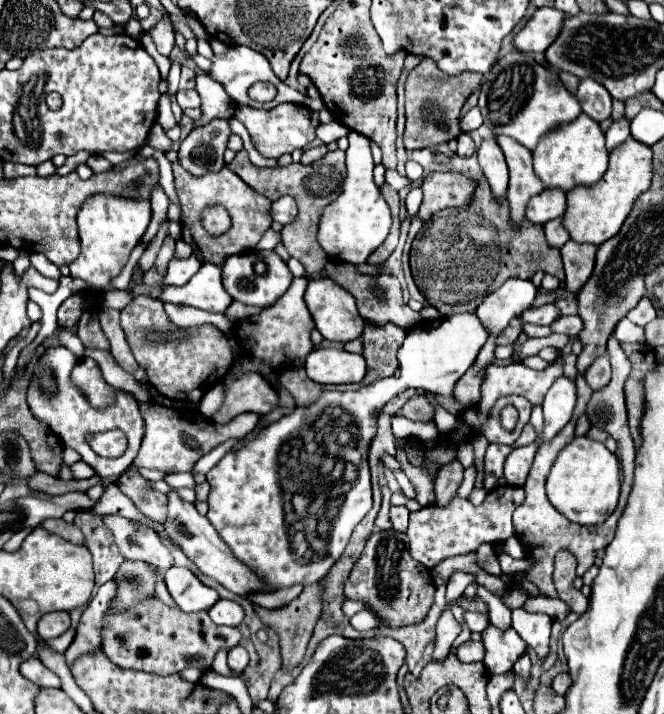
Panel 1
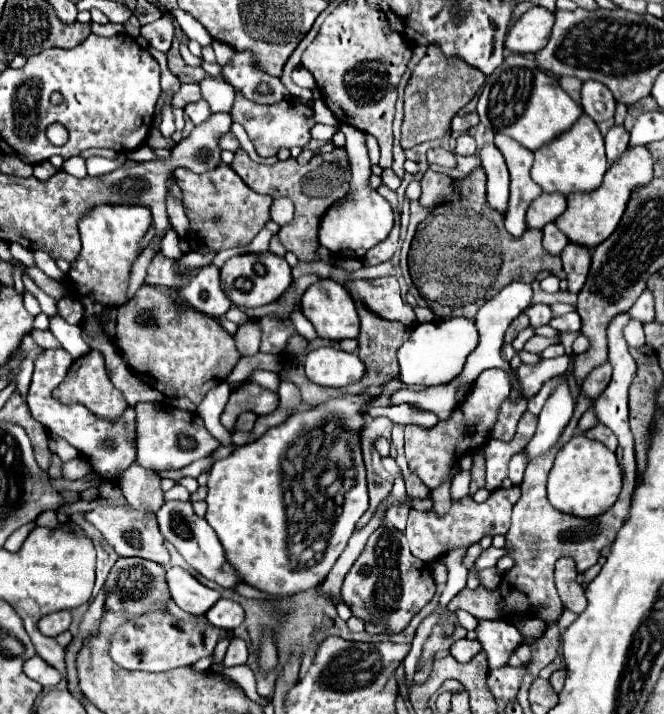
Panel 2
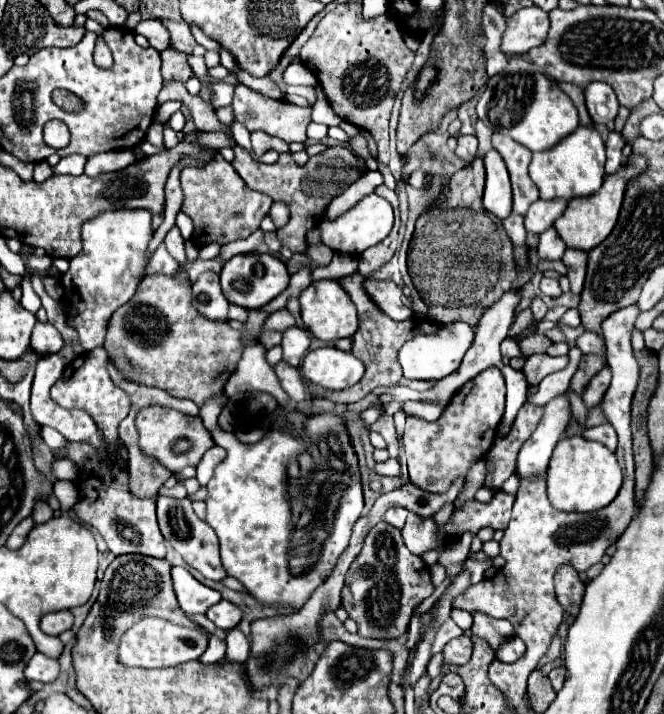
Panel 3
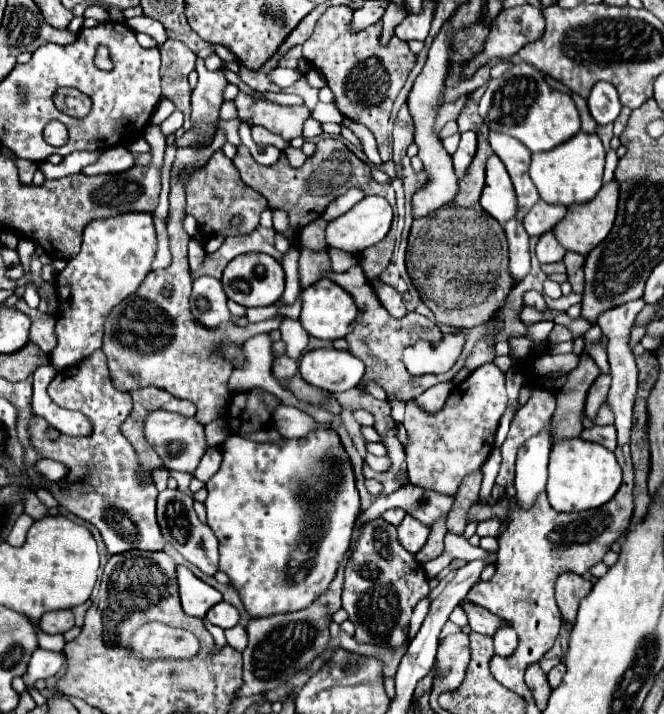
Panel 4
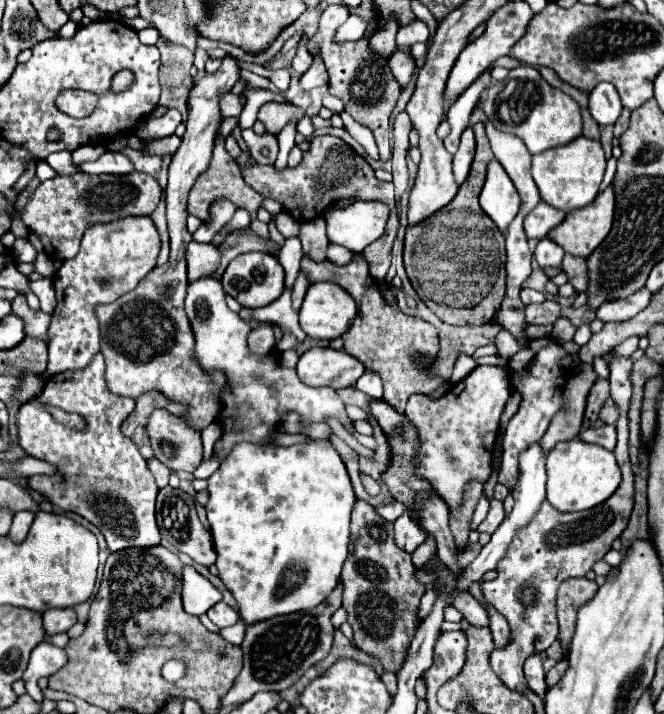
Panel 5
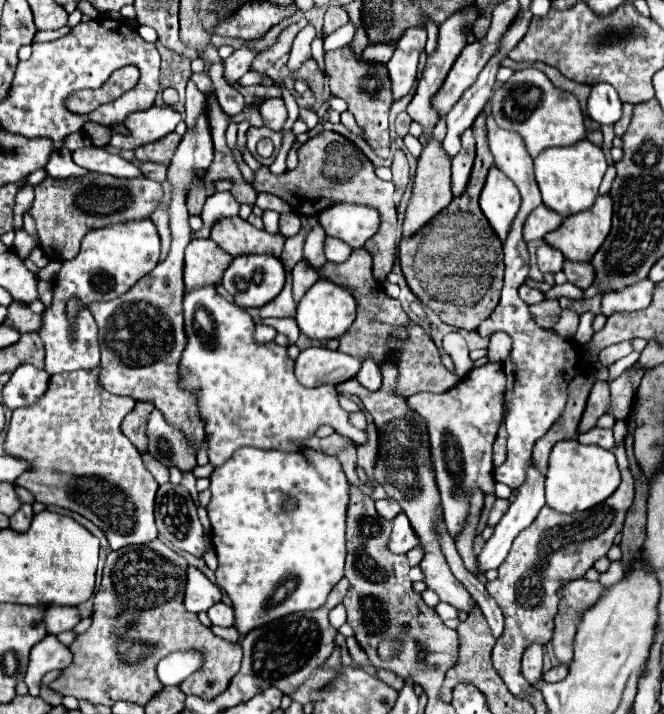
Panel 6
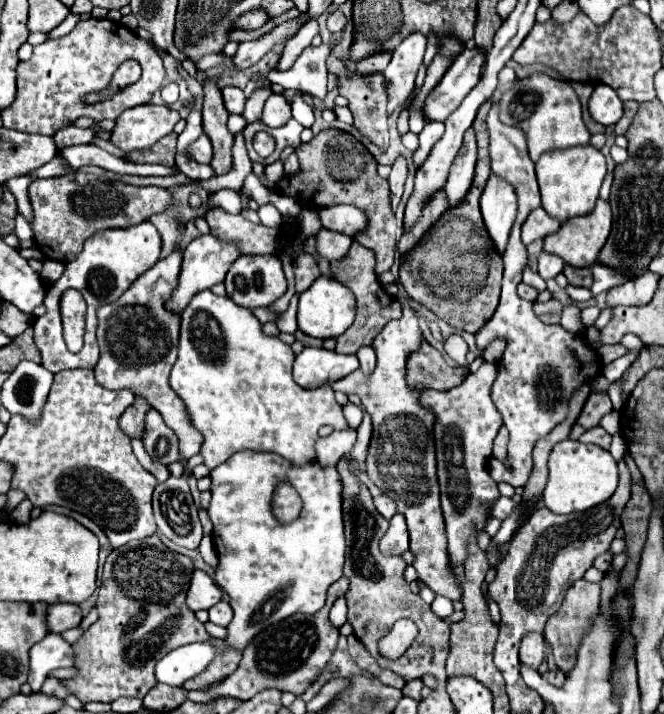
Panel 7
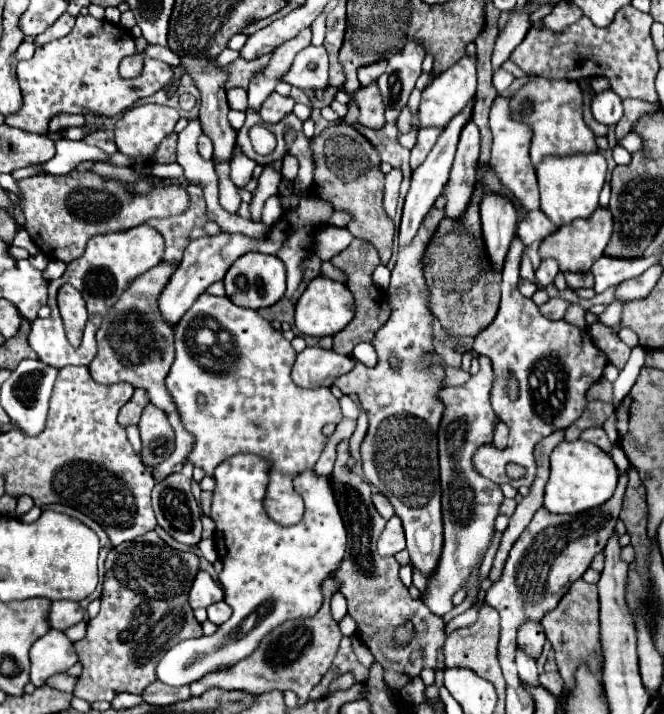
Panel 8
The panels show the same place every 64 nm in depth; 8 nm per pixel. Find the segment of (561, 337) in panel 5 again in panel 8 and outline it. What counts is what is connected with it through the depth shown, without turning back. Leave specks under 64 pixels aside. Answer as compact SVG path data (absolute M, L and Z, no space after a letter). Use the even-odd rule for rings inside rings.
M570 304L568 312L564 314L564 322L572 324L572 326L578 326L578 328L586 328L584 316L586 316L586 310L580 304Z

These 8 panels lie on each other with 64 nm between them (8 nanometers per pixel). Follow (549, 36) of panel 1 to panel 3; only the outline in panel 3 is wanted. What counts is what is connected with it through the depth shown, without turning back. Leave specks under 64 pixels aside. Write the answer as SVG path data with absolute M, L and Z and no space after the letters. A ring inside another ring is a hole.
M522 8L512 18L506 20L506 32L502 38L502 52L512 54L526 54L530 48L544 44L548 36L550 20L548 14L538 8Z

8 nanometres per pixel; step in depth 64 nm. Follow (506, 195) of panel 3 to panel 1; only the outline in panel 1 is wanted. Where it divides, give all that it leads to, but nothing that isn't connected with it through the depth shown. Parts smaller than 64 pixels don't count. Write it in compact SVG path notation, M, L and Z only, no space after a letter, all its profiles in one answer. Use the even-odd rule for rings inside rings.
M486 138L482 140L480 148L478 148L478 162L482 166L482 172L494 192L496 198L506 194L508 188L508 168L506 168L506 160L504 154L500 150L500 146L496 144L496 138Z

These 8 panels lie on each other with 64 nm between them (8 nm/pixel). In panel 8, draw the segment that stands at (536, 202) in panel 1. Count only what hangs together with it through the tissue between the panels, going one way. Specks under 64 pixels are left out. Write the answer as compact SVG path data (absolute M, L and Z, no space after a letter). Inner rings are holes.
M532 210L528 212L526 216L520 218L520 224L518 224L518 236L520 240L530 246L532 242L536 240L544 240L546 236L550 236L552 232L556 232L558 226L552 224L542 210Z

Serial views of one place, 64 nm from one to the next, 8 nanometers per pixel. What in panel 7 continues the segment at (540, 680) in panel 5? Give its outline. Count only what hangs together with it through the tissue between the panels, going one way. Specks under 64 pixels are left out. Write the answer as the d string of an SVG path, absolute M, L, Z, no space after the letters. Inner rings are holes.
M526 634L522 638L522 646L520 646L520 662L528 664L534 670L538 670L542 660L544 660L544 650L546 650L544 636L540 636L540 634Z

